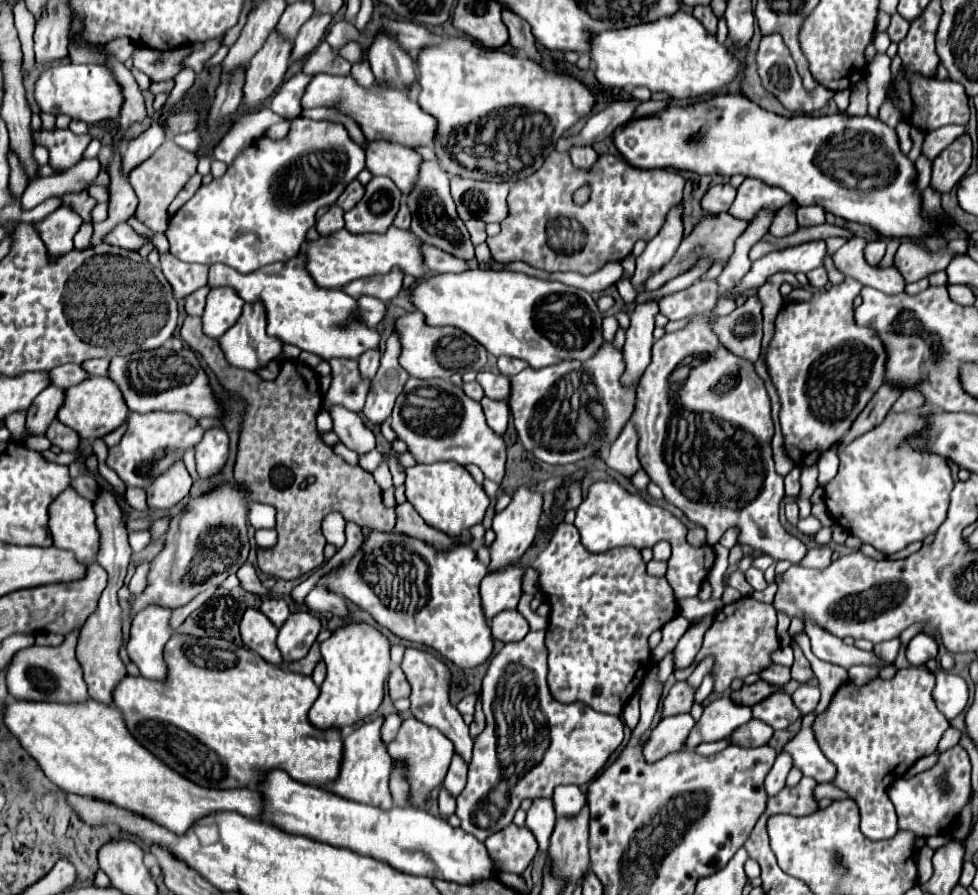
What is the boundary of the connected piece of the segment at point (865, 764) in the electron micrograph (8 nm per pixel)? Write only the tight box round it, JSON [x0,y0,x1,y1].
[812,666,950,840]

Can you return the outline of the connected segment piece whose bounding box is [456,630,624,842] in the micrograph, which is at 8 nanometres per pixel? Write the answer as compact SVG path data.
M530 630L522 640L508 642L490 662L490 668L482 684L482 704L486 714L486 728L474 738L474 756L468 768L466 788L456 798L456 816L462 820L460 828L484 842L490 834L506 828L514 812L520 808L524 798L544 796L550 798L558 784L582 786L590 782L622 744L624 722L618 716L600 714L584 704L560 704L550 696L546 684L546 644L544 630Z

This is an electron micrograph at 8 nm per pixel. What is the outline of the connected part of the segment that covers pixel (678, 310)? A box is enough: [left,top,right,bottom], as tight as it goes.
[658,280,718,320]

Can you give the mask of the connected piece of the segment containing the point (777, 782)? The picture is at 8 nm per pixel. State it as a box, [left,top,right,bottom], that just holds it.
[764,752,792,796]

